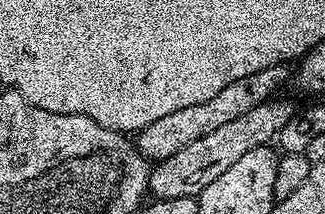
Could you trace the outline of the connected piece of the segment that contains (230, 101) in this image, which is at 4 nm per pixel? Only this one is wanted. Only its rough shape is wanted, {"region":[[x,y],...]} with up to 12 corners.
{"region":[[285,63],[175,109],[136,132],[145,159],[183,145],[243,117],[278,94]]}

